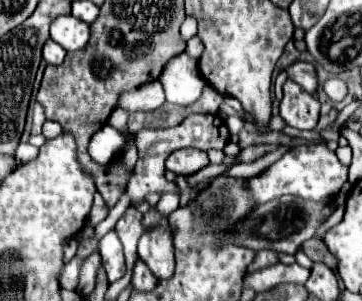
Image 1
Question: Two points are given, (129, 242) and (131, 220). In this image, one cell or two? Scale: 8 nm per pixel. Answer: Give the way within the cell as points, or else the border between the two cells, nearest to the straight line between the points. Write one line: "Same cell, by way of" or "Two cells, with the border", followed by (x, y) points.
Same cell, by way of (133, 231)

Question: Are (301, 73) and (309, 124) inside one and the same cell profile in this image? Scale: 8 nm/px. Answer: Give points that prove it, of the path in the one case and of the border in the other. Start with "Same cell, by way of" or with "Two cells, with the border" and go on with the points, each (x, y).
Two cells, with the border (289, 79), (293, 79), (297, 84), (299, 84), (299, 86), (301, 86), (301, 88), (304, 88), (307, 92), (309, 92), (309, 94), (314, 95)

